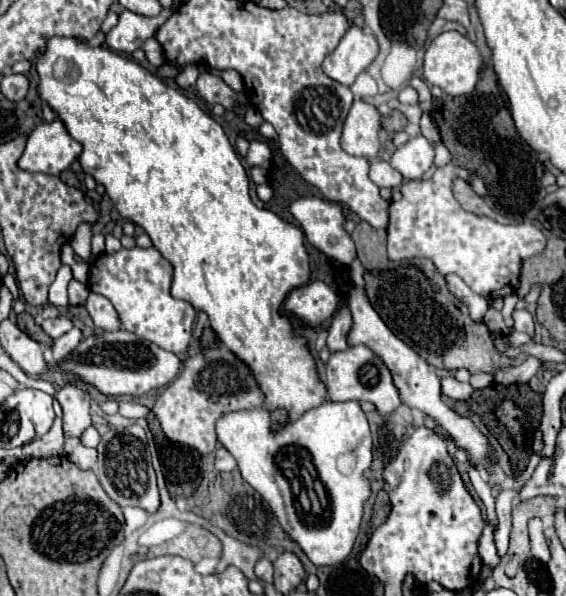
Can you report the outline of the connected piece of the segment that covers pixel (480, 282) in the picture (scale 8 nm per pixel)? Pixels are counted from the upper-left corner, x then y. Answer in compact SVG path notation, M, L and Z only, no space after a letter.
M445 165L431 179L407 181L401 189L403 199L393 201L389 209L387 255L393 261L427 257L441 275L459 275L471 291L483 297L505 297L515 293L519 285L521 261L545 249L545 235L531 222L501 225L487 217L477 217L461 209L453 197L453 181L457 177L477 177L457 165Z

